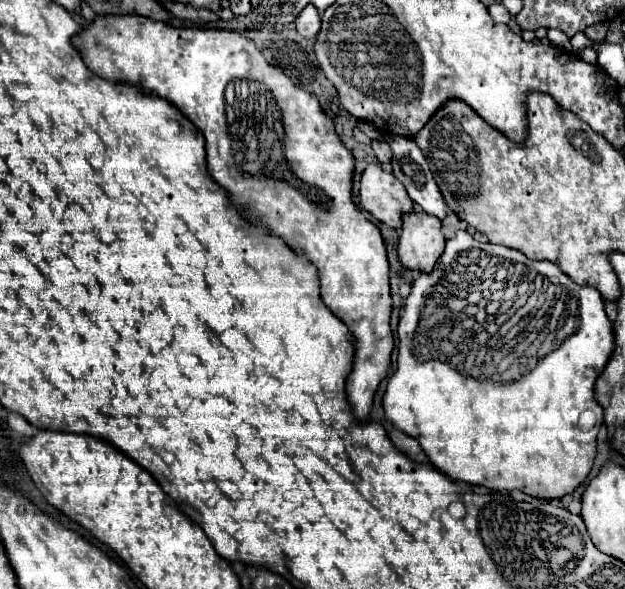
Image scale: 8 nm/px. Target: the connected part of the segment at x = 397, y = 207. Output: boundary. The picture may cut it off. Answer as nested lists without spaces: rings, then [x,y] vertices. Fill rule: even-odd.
[[[369,163],[361,175],[359,205],[393,229],[401,227],[401,215],[413,209],[413,201],[407,197],[401,181],[379,163]]]

